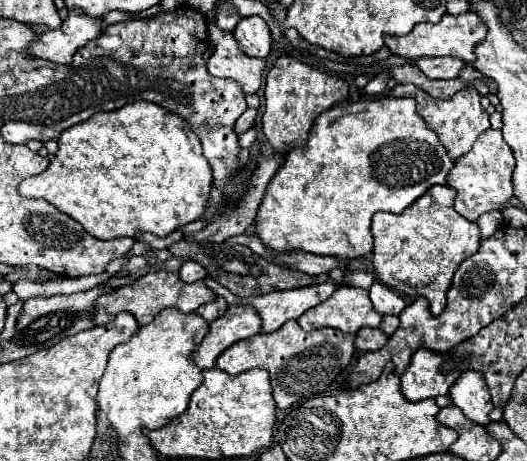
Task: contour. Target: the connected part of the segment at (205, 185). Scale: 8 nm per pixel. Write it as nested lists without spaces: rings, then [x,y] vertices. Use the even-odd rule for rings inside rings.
[[[141,100],[113,112],[97,112],[85,122],[63,130],[59,136],[59,150],[49,168],[39,176],[23,180],[19,184],[19,194],[25,198],[43,198],[77,220],[91,236],[113,240],[123,236],[139,238],[145,232],[167,236],[201,218],[209,202],[211,186],[211,168],[201,154],[199,138],[189,130],[187,122],[153,102]]]

